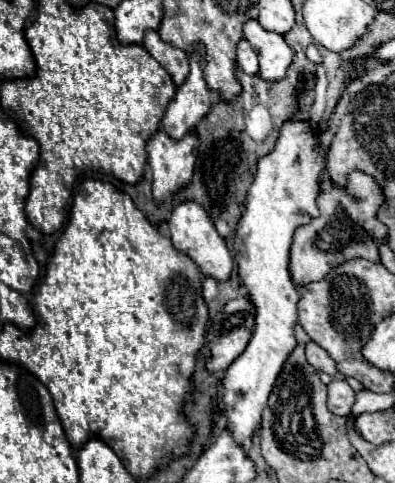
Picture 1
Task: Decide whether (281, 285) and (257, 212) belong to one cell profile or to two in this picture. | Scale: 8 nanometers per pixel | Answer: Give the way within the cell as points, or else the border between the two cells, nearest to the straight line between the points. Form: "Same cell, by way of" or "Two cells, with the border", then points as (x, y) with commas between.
Same cell, by way of (270, 249)

